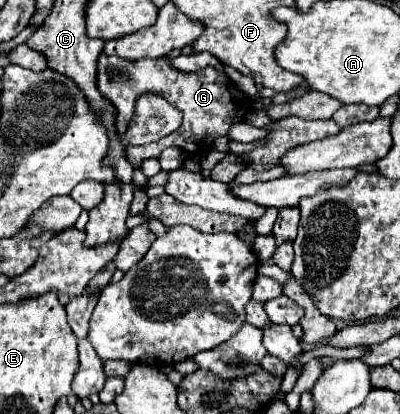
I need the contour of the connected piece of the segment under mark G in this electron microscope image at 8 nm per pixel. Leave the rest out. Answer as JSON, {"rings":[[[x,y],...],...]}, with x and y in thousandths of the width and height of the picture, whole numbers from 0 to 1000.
{"rings":[[[250,130],[245,169],[240,169],[240,208],[250,227],[275,242],[290,256],[290,309],[310,319],[320,304],[330,275],[335,275],[335,246],[360,222],[400,222],[425,251],[450,261],[460,271],[460,290],[440,319],[405,333],[395,348],[365,348],[365,353],[325,353],[315,362],[315,382],[325,396],[345,401],[365,382],[395,382],[400,367],[420,353],[455,357],[470,372],[505,377],[525,362],[530,338],[545,329],[565,329],[570,309],[585,295],[605,295],[615,275],[625,271],[625,237],[595,217],[595,208],[560,179],[540,174],[535,164],[505,164],[490,174],[445,174],[435,169],[410,140],[395,145],[300,145],[295,135],[260,135]]]}

